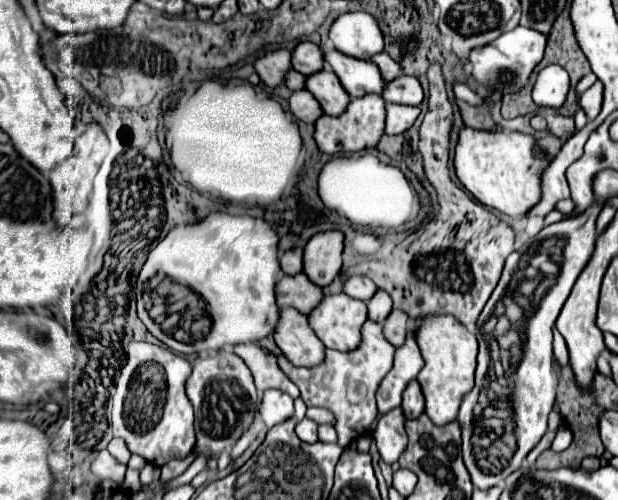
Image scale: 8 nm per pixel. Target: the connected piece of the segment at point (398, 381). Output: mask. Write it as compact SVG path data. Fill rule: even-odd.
M410 320L410 334L402 348L396 350L394 358L394 368L388 372L388 376L382 380L378 392L376 392L376 402L380 414L386 414L392 408L398 408L402 404L402 392L406 390L406 384L418 376L422 370L422 354L418 352L418 344L414 340L414 332L418 332L420 320Z

